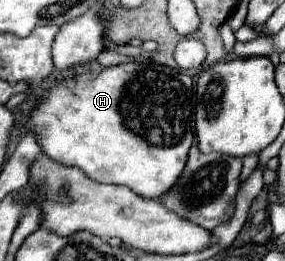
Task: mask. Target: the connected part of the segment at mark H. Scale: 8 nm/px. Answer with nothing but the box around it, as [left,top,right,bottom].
[28,62,194,200]

